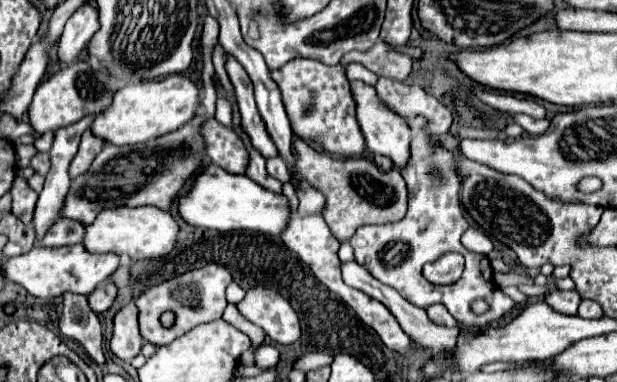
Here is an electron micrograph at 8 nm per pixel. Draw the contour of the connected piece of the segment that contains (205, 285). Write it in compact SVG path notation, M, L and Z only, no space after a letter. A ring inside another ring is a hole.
M208 263L202 269L188 271L188 273L180 275L180 277L170 279L170 281L164 281L164 283L158 283L154 287L148 287L134 301L138 311L140 311L140 317L138 317L140 319L140 333L144 335L144 339L148 343L166 345L166 343L172 343L174 339L186 335L190 329L194 329L200 323L210 323L214 319L220 319L226 305L228 305L226 297L224 297L224 291L226 291L230 281L232 281L232 275L230 275L230 271L226 267L216 265L216 263ZM166 311L172 311L176 315L172 327L164 327L160 323L160 317Z

